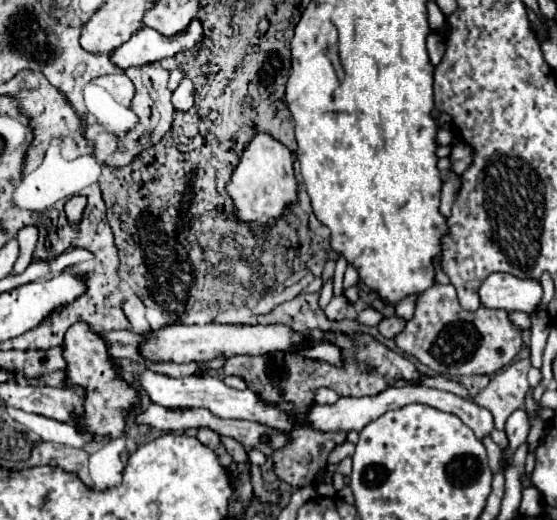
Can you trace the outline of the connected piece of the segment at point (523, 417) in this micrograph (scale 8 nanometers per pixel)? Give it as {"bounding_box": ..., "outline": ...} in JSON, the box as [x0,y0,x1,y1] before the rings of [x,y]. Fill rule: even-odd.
{"bounding_box":[504,409,530,459],"outline":[[[516,409],[506,421],[506,435],[510,441],[510,447],[508,447],[508,451],[504,451],[504,459],[512,457],[514,451],[518,449],[518,445],[526,443],[528,429],[530,429],[530,421],[528,421],[526,409]]]}

